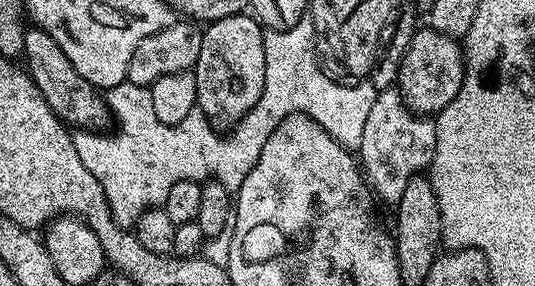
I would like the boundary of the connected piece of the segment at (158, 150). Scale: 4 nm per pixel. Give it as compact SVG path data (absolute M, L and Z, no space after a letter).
M303 19L300 23L296 23L296 27L288 27L284 31L265 30L262 34L262 42L264 43L264 91L256 107L252 107L252 111L248 111L248 115L244 115L244 119L225 135L215 129L197 107L179 125L160 123L160 119L156 119L156 110L152 108L152 95L147 86L124 80L116 87L105 90L106 106L116 122L116 128L110 132L78 131L73 134L73 138L76 155L80 155L84 167L88 167L88 171L92 171L92 175L98 180L121 229L133 230L143 211L165 206L168 191L172 191L172 183L181 181L201 183L213 179L220 182L231 195L237 194L248 171L257 169L260 151L264 151L264 143L268 143L278 124L293 113L303 113L311 117L345 149L358 150L360 138L364 136L364 123L368 120L368 111L372 111L372 103L378 94L374 84L369 79L362 79L354 83L354 86L337 85L332 78L325 77L321 67L318 66L314 23L309 19Z

